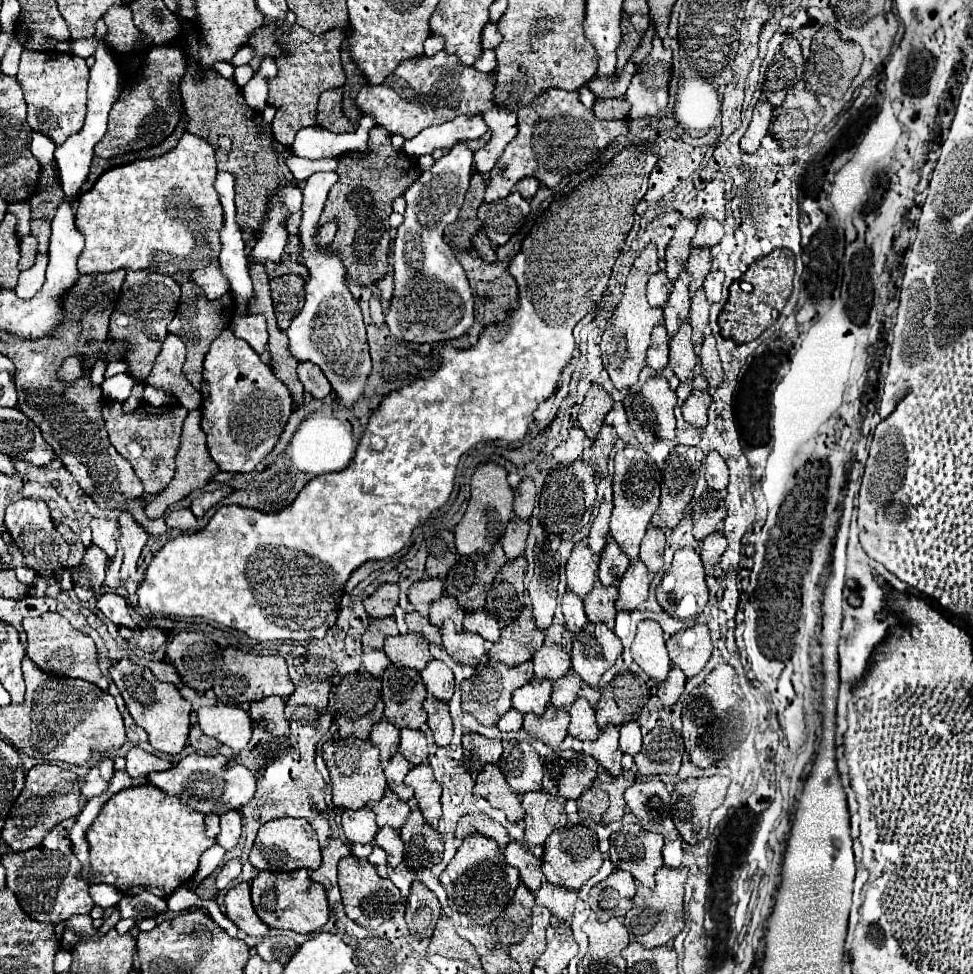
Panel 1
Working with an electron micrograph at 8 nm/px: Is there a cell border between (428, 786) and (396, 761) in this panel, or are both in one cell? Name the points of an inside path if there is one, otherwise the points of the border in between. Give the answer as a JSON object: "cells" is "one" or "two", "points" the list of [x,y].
{"cells":"two","points":[[412,767],[412,770],[407,774],[407,776],[405,776],[404,783],[407,786],[410,786],[410,789],[413,789],[413,802]]}

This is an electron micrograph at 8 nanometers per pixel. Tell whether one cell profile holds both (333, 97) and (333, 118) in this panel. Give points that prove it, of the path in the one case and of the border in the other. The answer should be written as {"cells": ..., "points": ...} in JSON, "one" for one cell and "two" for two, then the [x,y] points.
{"cells":"one","points":[[327,112]]}

